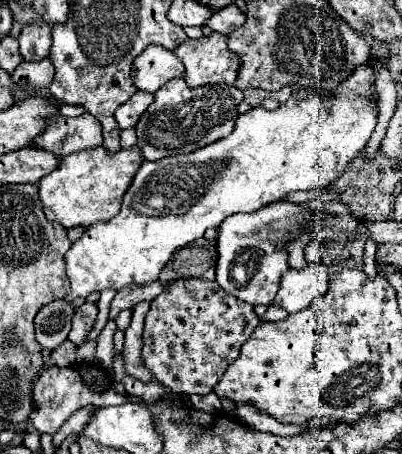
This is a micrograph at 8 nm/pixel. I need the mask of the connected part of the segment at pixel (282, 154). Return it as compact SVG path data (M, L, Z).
M360 66L338 86L338 90L318 92L316 88L306 86L300 88L306 96L292 94L276 110L258 106L246 114L240 114L230 136L196 152L166 156L156 162L144 160L132 180L132 186L124 194L120 214L108 222L88 226L86 234L76 240L66 254L66 274L72 286L72 294L68 298L86 298L94 290L102 292L106 288L120 290L124 286L152 284L158 280L160 270L176 250L202 238L208 228L218 228L226 216L236 212L256 212L262 206L288 196L290 192L324 188L338 180L352 158L364 150L376 128L378 100L374 86L374 70L370 66Z

